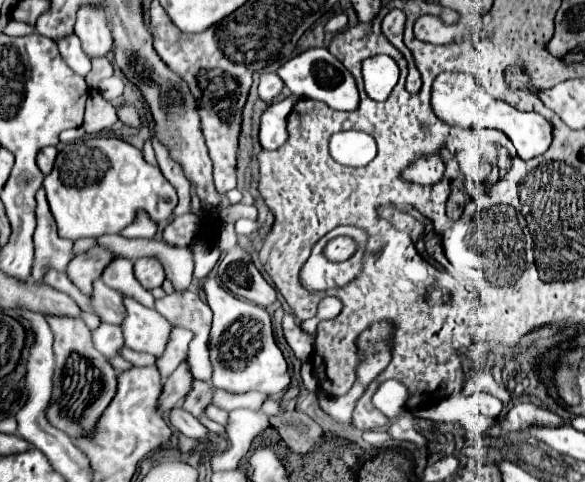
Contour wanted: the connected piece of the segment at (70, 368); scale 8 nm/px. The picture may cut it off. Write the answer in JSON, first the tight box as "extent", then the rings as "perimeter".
{"extent":[46,317,118,439],"perimeter":[[[48,317],[48,325],[54,333],[54,355],[56,367],[52,377],[52,397],[46,409],[50,425],[64,431],[72,439],[88,437],[98,425],[104,409],[114,399],[118,387],[118,373],[112,363],[94,349],[90,329],[82,319],[72,317]]]}

